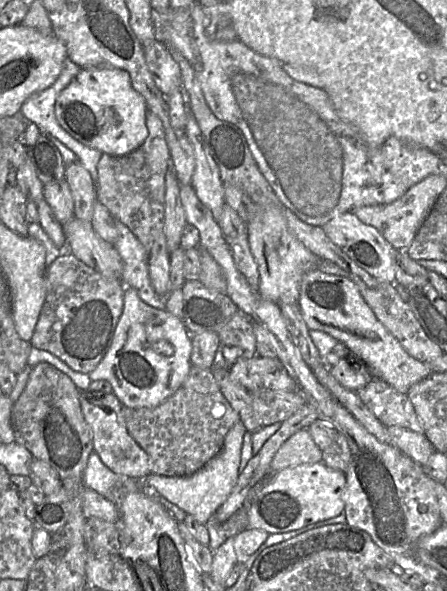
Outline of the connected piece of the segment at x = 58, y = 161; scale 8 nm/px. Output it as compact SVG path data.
M40 134L36 143L27 147L27 158L43 185L65 178L66 166L62 155L46 135Z

